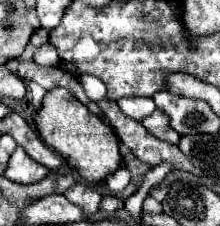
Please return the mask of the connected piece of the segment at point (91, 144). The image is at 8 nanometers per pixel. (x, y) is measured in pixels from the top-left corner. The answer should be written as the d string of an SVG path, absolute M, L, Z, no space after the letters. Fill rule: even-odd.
M64 87L50 89L44 95L42 107L34 115L34 123L36 123L36 129L38 129L40 137L52 149L56 149L66 159L66 163L72 169L76 169L86 181L94 181L94 183L104 181L104 177L110 175L112 171L116 171L120 167L120 163L122 163L122 157L120 157L120 151L118 151L120 143L118 143L116 133L108 127L108 123L104 123L94 113L90 113Z

